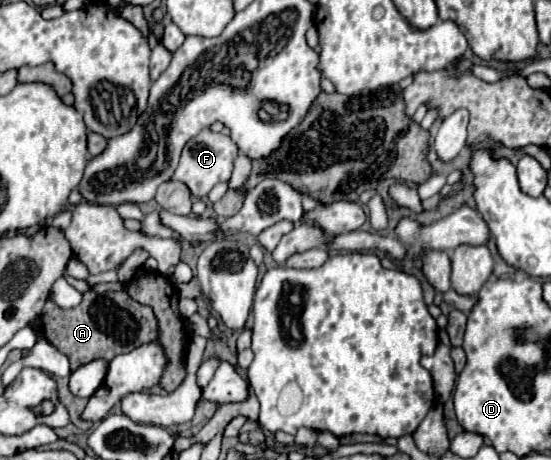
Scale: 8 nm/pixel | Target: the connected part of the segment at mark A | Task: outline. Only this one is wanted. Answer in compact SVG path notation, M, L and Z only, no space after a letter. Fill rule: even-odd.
M83 293L81 305L67 309L67 311L57 307L51 299L45 303L45 309L41 315L45 339L69 357L71 371L75 371L77 367L91 363L95 359L105 359L107 363L111 363L111 359L115 355L129 353L135 347L159 337L155 313L151 313L151 309L147 305L139 305L137 313L107 311L107 309L115 309L115 305L121 305L123 309L131 307L131 303L129 303L131 299L125 293L119 293L119 295L121 297L117 297L117 293L115 293L115 297L99 297L97 293ZM95 297L97 297L97 301L95 301Z

